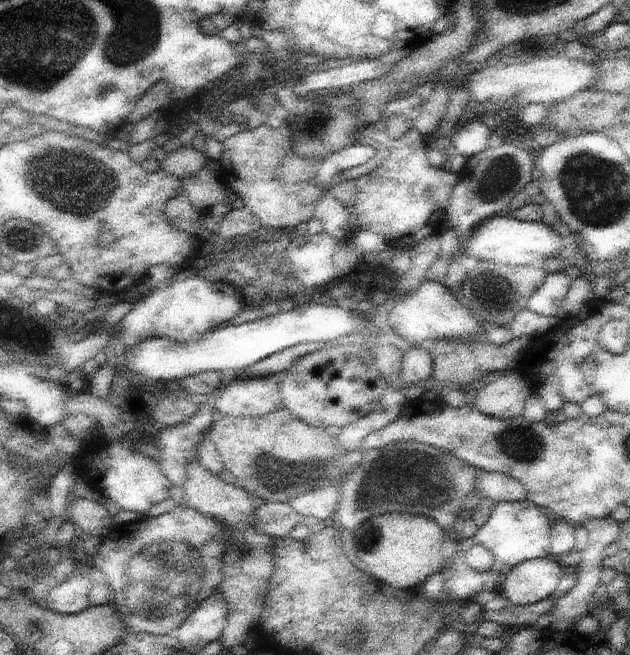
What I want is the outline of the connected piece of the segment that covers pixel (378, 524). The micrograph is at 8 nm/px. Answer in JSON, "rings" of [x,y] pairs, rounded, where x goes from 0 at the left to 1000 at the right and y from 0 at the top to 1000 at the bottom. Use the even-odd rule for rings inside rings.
{"rings":[[[610,782],[590,788],[571,800],[562,812],[565,831],[563,856],[594,876],[600,885],[627,898],[654,898],[675,889],[694,873],[703,870],[706,852],[702,831],[710,824],[710,814],[686,792],[670,785],[651,782]]]}

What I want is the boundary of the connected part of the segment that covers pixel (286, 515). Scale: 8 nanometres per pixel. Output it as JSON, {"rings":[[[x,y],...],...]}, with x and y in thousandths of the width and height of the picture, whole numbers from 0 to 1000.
{"rings":[[[422,766],[406,774],[406,809],[438,823],[457,824],[463,809],[478,800],[478,788],[459,768]]]}

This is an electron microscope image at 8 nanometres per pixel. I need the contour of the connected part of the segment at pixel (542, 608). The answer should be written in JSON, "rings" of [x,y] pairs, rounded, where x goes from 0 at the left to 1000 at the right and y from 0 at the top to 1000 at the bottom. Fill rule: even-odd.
{"rings":[[[870,913],[844,924],[808,924],[794,931],[768,933],[770,947],[790,950],[803,962],[827,959],[832,954],[848,953],[862,937],[873,937],[883,927],[883,916]]]}

